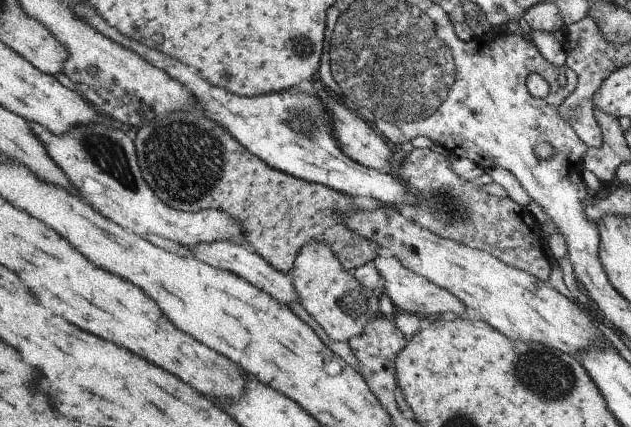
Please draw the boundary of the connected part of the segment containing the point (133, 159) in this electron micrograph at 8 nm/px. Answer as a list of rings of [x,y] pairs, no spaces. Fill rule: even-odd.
[[[30,122],[38,138],[46,145],[50,156],[68,175],[72,184],[79,189],[81,199],[89,201],[101,215],[124,226],[139,237],[159,235],[187,247],[210,244],[220,240],[247,244],[242,223],[227,212],[205,208],[196,212],[186,212],[167,205],[153,191],[141,171],[136,144],[117,124],[87,124],[71,132],[57,136],[45,126]]]

